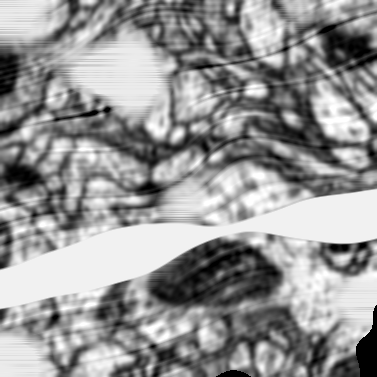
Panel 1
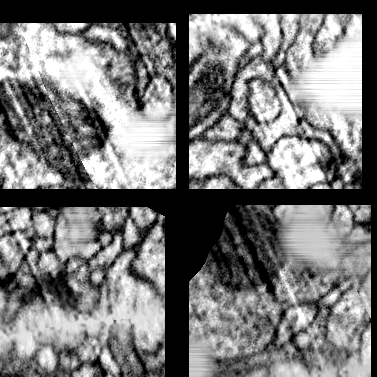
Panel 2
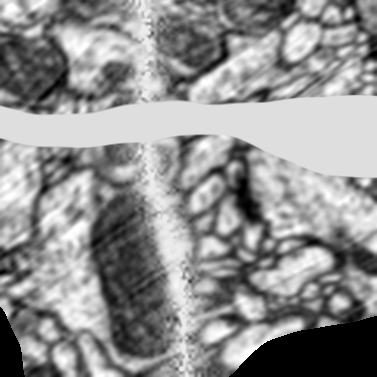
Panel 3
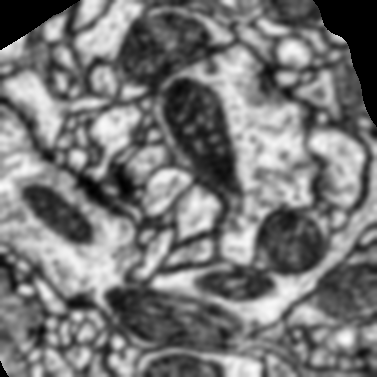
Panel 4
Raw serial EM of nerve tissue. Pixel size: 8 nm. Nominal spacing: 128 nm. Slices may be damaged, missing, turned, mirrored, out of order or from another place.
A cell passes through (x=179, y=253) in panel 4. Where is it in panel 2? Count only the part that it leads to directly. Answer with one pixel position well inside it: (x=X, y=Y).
(x=2, y=258)

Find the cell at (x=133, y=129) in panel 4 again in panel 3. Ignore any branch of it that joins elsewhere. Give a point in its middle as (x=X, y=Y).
(x=297, y=269)

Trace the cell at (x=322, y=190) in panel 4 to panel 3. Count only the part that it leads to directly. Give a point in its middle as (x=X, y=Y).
(x=15, y=194)

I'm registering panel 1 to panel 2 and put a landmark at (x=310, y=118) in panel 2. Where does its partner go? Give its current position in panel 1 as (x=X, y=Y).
(x=96, y=320)

